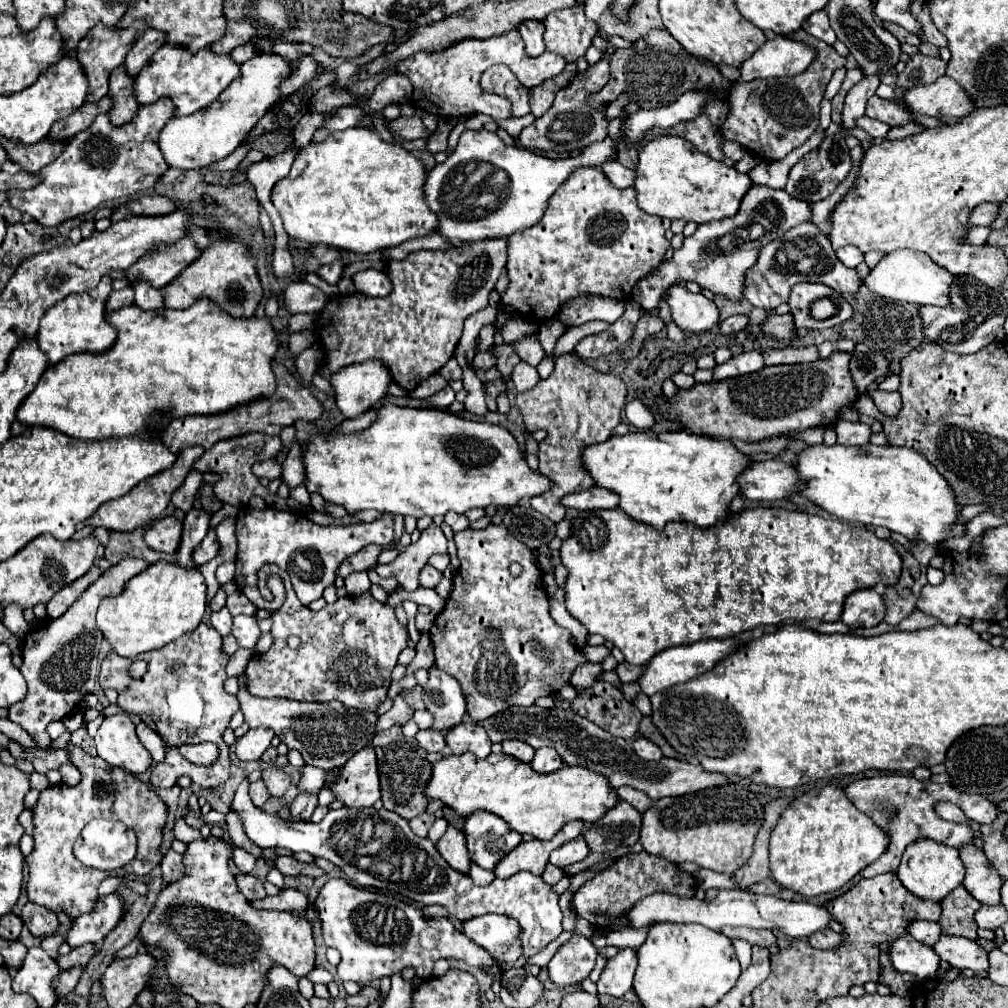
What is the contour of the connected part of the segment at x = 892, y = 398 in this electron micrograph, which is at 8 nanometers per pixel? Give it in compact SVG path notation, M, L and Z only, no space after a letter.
M874 390L870 394L870 398L874 400L876 408L886 414L886 416L896 416L900 412L902 406L902 398L898 392L884 392L884 390Z

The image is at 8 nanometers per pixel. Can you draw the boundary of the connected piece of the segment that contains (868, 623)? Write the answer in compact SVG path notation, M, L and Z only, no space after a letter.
M870 588L852 592L852 596L846 598L840 620L848 628L872 628L884 620L884 614L886 608L882 596L874 588Z

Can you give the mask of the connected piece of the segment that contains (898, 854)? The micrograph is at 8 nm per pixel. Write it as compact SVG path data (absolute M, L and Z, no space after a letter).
M890 774L890 776L862 778L862 780L850 782L844 788L844 792L852 800L852 804L860 812L870 816L874 820L874 824L878 824L878 828L882 828L890 838L888 850L882 854L882 858L878 858L874 864L866 866L860 872L864 878L872 878L872 876L886 874L886 872L896 872L906 846L916 842L918 838L932 838L932 840L938 840L938 842L942 842L946 846L954 846L954 848L960 848L960 844L972 840L972 836L974 836L972 828L968 824L956 824L956 822L942 820L934 810L936 802L952 802L966 814L966 818L976 820L980 824L990 824L998 816L998 808L994 804L990 804L984 796L958 792L958 788L954 788L952 784L936 784L930 780L922 782L922 780L916 780L914 776Z

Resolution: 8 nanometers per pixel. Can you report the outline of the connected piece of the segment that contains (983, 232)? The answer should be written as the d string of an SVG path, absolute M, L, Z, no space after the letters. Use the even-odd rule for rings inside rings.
M974 226L974 228L970 228L970 230L966 232L966 236L964 236L964 244L980 246L980 244L986 242L988 234L990 234L990 228L986 228L986 226L978 226L978 228L976 228L976 226Z

